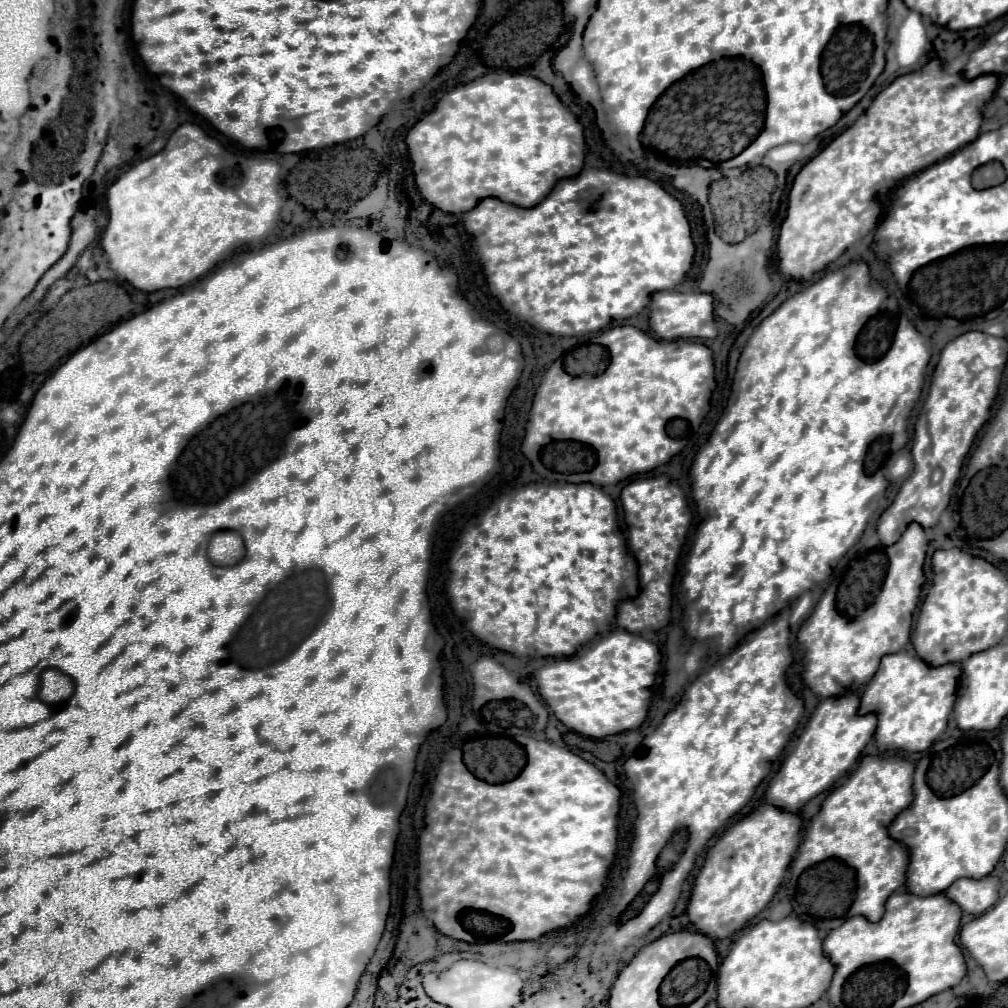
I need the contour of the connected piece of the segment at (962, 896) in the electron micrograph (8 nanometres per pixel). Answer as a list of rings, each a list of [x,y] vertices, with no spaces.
[[[984,876],[982,880],[962,878],[946,890],[946,896],[954,900],[966,914],[982,914],[998,900],[998,888],[1000,878],[996,876]]]

